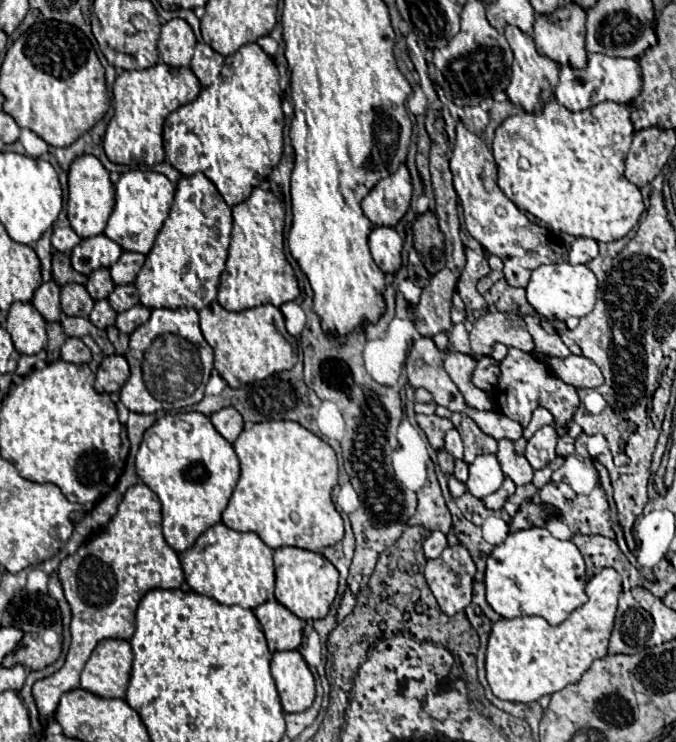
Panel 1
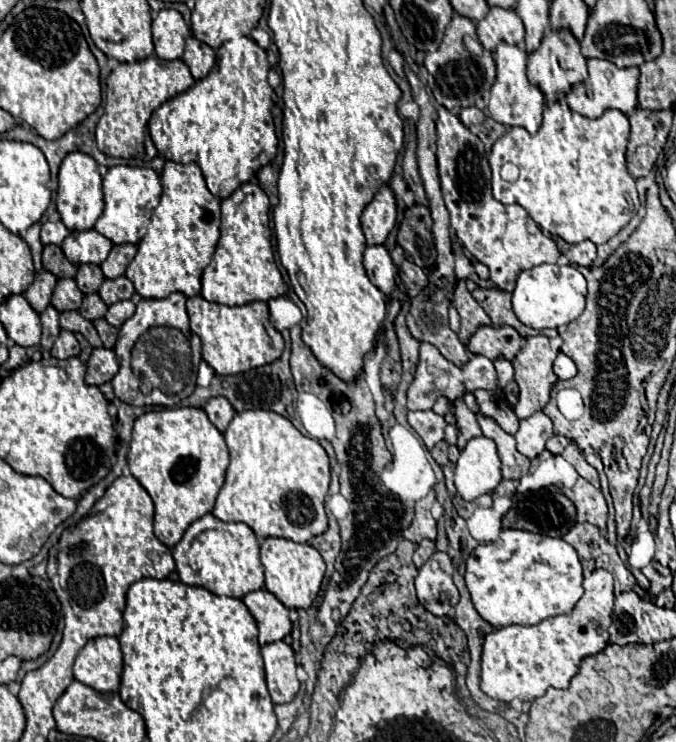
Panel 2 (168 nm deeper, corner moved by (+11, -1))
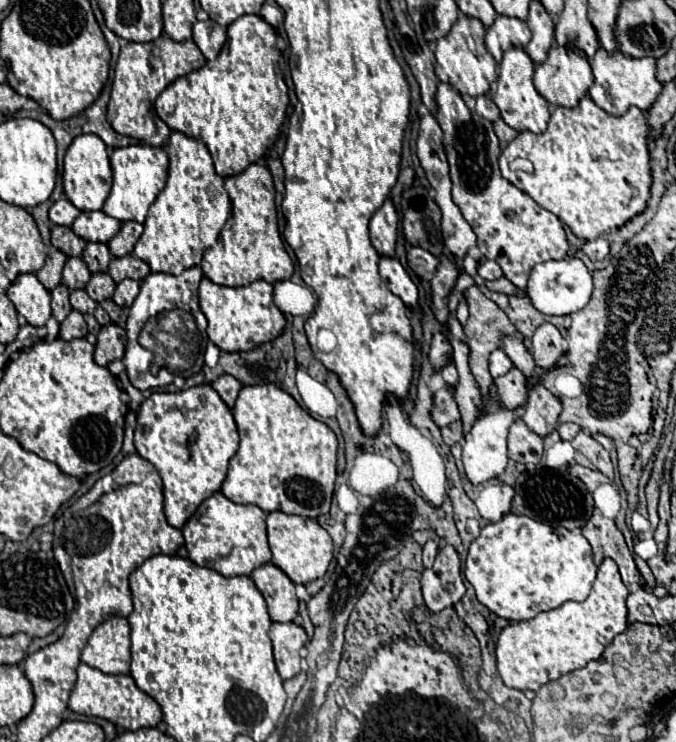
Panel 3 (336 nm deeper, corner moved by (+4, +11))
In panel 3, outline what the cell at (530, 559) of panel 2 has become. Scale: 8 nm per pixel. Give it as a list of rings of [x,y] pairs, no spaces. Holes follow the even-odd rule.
[[[510,512],[500,522],[484,526],[480,536],[470,544],[464,576],[474,586],[476,598],[488,610],[498,614],[500,618],[518,622],[528,620],[540,612],[554,610],[568,600],[584,602],[596,580],[596,564],[592,560],[592,548],[588,548],[588,540],[584,540],[582,534],[574,534],[566,528],[552,528],[528,516]]]

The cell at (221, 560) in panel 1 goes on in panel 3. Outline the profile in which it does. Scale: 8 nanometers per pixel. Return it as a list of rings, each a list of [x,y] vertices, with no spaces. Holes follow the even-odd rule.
[[[222,492],[204,500],[182,528],[188,556],[194,564],[220,572],[222,576],[250,576],[256,568],[271,561],[266,540],[266,512],[258,506],[234,504]]]

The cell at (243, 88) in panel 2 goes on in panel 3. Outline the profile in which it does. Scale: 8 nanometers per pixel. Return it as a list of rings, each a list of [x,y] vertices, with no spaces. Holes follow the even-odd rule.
[[[254,14],[240,16],[228,26],[228,40],[216,60],[174,80],[154,104],[170,130],[194,136],[208,146],[216,174],[222,178],[248,168],[278,140],[286,106],[288,88],[278,76],[276,32]]]

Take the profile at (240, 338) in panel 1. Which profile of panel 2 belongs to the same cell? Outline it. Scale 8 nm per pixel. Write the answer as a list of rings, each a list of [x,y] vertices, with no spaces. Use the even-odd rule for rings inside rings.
[[[203,296],[187,298],[187,312],[191,318],[191,332],[203,342],[203,360],[221,376],[247,372],[251,368],[269,364],[279,358],[269,334],[263,326],[263,314],[267,314],[267,302],[249,302],[243,306],[221,306],[207,302]]]

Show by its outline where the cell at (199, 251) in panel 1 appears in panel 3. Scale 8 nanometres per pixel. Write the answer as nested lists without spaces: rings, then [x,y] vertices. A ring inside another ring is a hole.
[[[172,132],[168,156],[170,170],[166,188],[148,210],[144,234],[134,246],[134,256],[144,260],[154,274],[164,272],[178,276],[184,270],[198,266],[204,252],[218,242],[220,230],[230,214],[230,198],[224,190],[224,180],[214,172],[208,148],[200,140]]]

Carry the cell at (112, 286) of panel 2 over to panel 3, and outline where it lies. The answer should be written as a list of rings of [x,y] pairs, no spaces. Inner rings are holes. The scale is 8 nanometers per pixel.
[[[124,256],[124,258],[112,258],[108,274],[112,276],[112,280],[116,284],[120,284],[126,278],[130,278],[130,280],[144,280],[150,274],[150,268],[148,268],[148,264],[144,264],[136,256]]]

